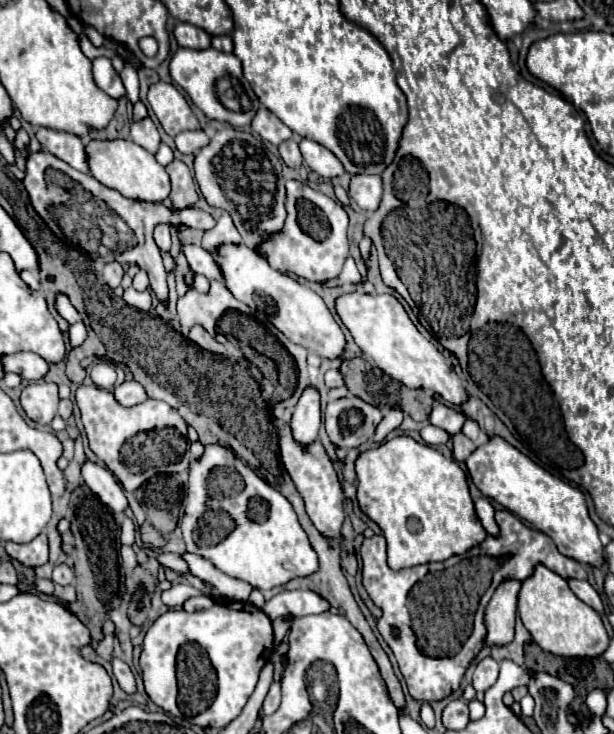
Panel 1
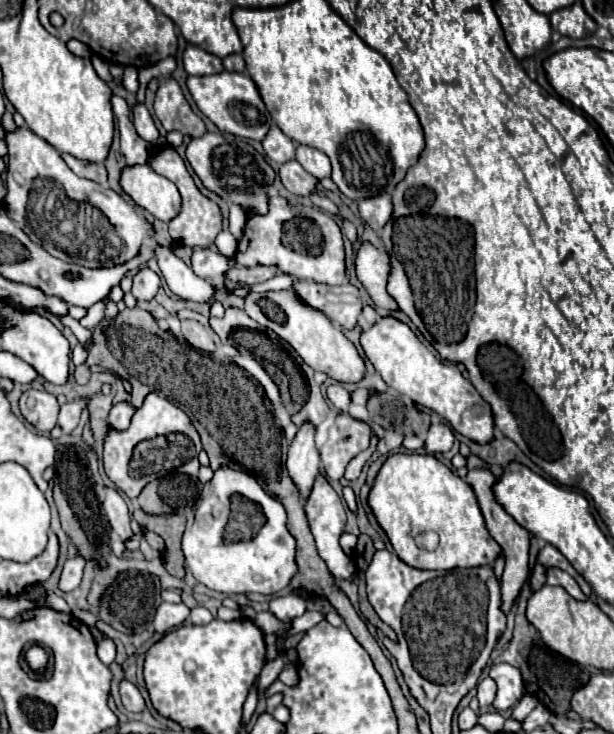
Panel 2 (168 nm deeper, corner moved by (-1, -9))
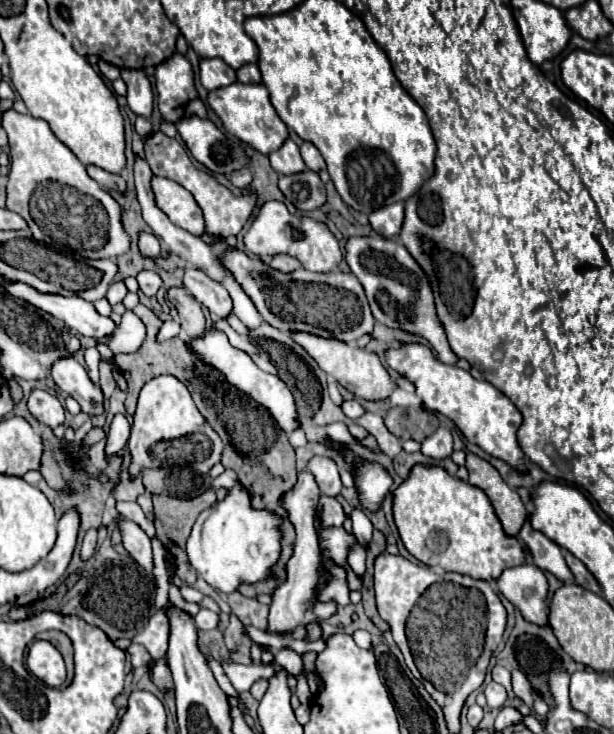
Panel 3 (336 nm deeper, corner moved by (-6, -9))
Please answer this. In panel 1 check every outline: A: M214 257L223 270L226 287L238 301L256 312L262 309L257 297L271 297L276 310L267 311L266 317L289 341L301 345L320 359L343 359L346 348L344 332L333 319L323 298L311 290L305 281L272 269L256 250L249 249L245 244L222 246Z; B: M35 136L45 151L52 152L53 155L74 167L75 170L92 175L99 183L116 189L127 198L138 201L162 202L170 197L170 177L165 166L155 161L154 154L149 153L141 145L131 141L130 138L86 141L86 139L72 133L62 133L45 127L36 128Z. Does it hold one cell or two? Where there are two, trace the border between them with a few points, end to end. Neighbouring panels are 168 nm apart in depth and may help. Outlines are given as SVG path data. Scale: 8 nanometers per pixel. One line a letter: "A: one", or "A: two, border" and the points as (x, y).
A: one
B: two, border (87, 141), (85, 149), (90, 173)

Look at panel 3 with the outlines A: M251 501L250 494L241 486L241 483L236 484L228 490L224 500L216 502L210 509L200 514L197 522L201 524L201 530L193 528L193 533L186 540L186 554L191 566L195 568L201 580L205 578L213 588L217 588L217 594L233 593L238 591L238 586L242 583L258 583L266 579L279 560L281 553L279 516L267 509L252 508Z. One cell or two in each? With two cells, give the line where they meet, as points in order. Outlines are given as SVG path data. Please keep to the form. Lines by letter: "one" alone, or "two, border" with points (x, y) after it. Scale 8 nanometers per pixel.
A: one

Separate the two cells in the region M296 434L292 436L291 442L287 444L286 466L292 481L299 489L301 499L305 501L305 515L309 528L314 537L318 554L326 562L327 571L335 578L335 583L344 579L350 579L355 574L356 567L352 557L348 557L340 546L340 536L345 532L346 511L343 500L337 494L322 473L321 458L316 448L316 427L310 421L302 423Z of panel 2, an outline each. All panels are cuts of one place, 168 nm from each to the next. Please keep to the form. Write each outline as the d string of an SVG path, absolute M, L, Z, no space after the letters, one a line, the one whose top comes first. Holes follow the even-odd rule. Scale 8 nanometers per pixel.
M310 421L302 423L287 444L286 466L292 481L305 500L313 488L314 479L322 472L319 450L316 448L316 427Z
M319 473L314 479L313 488L309 492L309 496L305 498L305 515L308 520L309 528L314 537L318 554L322 560L326 562L327 571L335 578L335 583L339 583L344 579L350 579L355 574L356 567L353 564L352 557L348 557L340 546L340 536L345 532L346 511L343 500L337 494L336 490L331 486L323 475Z

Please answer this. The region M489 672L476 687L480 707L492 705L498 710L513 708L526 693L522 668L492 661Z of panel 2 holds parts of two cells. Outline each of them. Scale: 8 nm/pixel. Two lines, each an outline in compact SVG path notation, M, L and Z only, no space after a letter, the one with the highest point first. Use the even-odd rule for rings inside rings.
M492 661L489 672L497 685L497 694L491 705L498 710L513 708L526 693L522 668Z
M489 675L479 681L476 689L477 700L480 703L479 705L481 708L484 708L484 706L488 707L493 704L497 694L497 685Z

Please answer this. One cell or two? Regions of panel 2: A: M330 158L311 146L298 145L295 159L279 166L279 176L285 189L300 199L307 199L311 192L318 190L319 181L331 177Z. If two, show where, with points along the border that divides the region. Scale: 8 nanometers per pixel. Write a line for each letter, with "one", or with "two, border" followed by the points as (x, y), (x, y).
A: two, border (295, 158), (310, 174), (319, 180)

